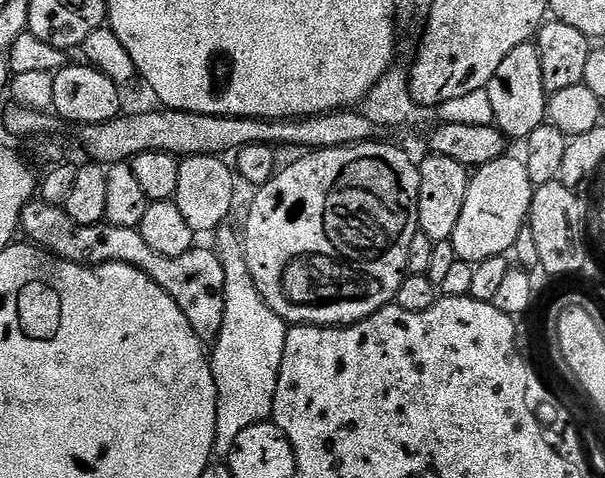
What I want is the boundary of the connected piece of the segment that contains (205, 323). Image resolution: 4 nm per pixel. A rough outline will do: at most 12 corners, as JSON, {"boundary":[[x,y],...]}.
{"boundary":[[33,199],[20,229],[79,265],[126,263],[165,289],[205,343],[224,318],[219,256],[158,255],[139,229],[82,226]]}

